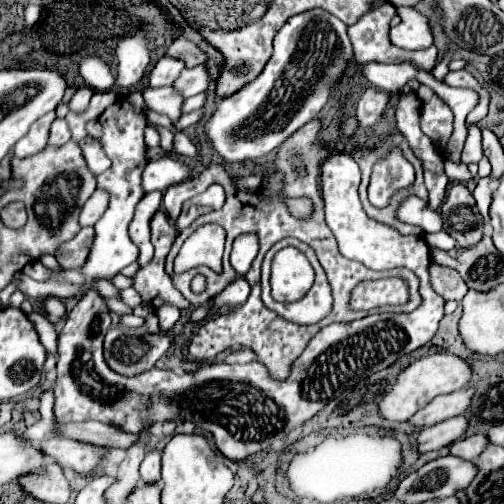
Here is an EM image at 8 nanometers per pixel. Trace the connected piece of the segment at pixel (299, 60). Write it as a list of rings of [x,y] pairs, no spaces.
[[[309,9],[305,13],[293,15],[287,19],[287,23],[279,29],[273,43],[273,55],[267,61],[261,75],[243,85],[233,95],[219,101],[219,107],[215,115],[207,121],[205,131],[211,139],[215,151],[227,161],[227,163],[243,163],[243,161],[257,161],[261,157],[267,157],[273,153],[287,137],[291,137],[297,129],[301,129],[307,121],[315,119],[317,113],[327,103],[333,85],[339,81],[339,77],[345,71],[345,65],[353,61],[353,49],[347,37],[347,25],[339,21],[335,15],[331,15],[325,9]]]

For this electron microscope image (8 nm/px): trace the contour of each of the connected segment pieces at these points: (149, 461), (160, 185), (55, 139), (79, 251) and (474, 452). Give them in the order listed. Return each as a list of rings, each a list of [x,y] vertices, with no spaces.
[[[151,449],[143,463],[141,463],[141,479],[145,483],[153,483],[153,481],[159,481],[161,473],[159,473],[159,465],[161,465],[161,449]]]
[[[161,155],[157,161],[149,161],[149,167],[143,171],[145,191],[165,191],[171,185],[187,181],[193,177],[193,169],[169,155]]]
[[[55,119],[51,125],[51,135],[49,135],[49,145],[63,145],[71,139],[71,129],[65,119]]]
[[[83,227],[73,241],[67,241],[67,245],[59,247],[59,253],[55,255],[61,267],[65,269],[81,269],[89,257],[91,243],[95,239],[95,229],[93,227]]]
[[[479,433],[479,435],[465,437],[461,441],[455,441],[449,447],[449,453],[457,455],[457,457],[463,457],[463,459],[469,459],[469,461],[475,461],[475,457],[479,457],[487,445],[491,445],[489,437],[483,435],[483,433]]]

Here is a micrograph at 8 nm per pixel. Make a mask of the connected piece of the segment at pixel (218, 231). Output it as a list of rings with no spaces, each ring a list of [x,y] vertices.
[[[207,223],[197,227],[183,243],[179,255],[175,257],[175,273],[189,271],[199,265],[207,265],[221,273],[221,255],[225,245],[225,231],[219,225]]]

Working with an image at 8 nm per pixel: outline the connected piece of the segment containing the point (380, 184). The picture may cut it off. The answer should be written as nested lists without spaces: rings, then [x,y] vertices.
[[[391,151],[385,159],[381,159],[371,173],[369,183],[369,201],[375,207],[387,207],[397,189],[407,189],[415,181],[413,169],[409,169],[409,161],[401,157],[401,151]]]

